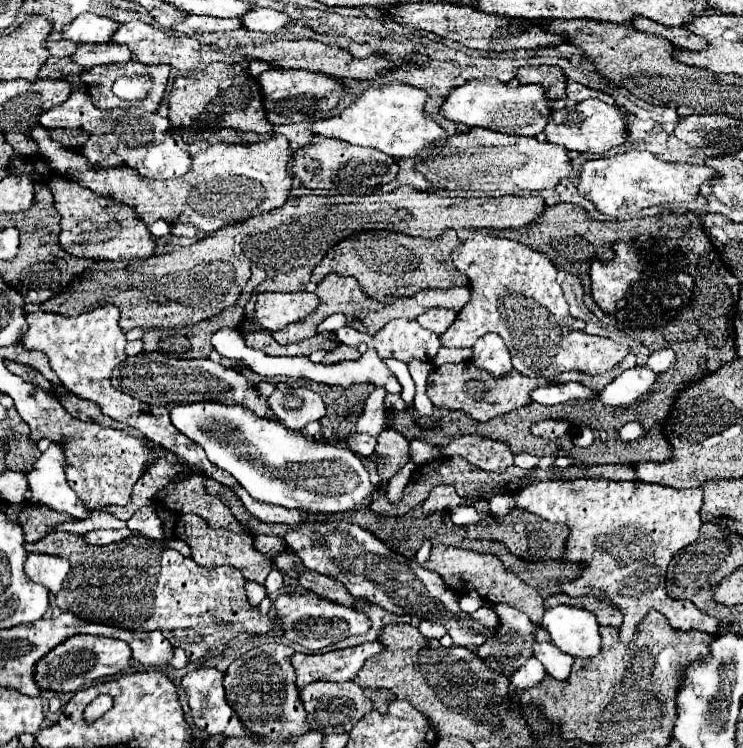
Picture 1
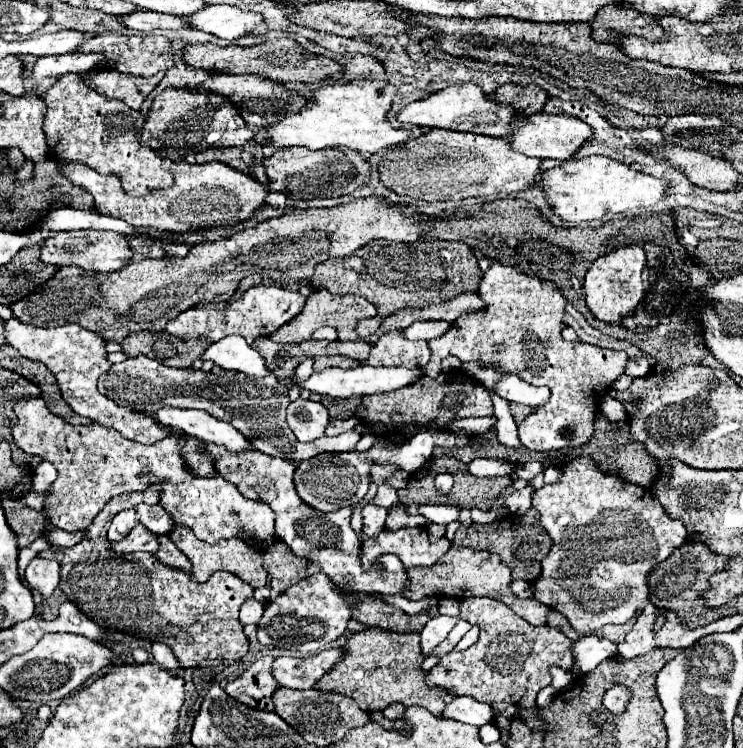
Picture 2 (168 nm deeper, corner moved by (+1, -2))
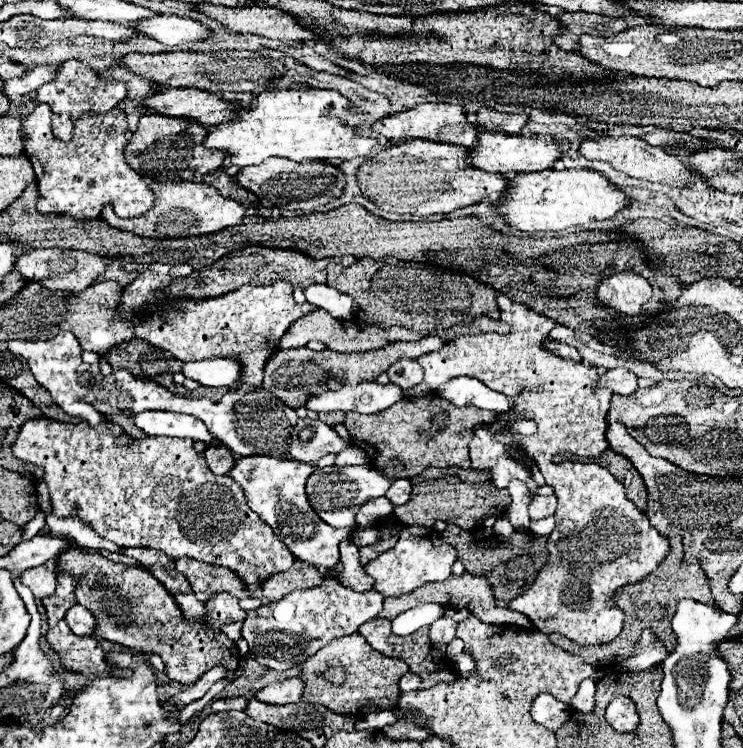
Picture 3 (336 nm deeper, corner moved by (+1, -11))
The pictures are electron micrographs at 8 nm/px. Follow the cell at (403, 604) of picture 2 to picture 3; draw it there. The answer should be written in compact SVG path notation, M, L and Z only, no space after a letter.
M326 577L320 587L292 591L280 601L270 601L248 611L242 623L242 637L248 643L248 653L260 665L274 671L286 671L290 667L298 667L306 657L314 655L332 639L356 633L362 623L378 617L383 601L383 596L374 589L356 593L336 583L336 579Z

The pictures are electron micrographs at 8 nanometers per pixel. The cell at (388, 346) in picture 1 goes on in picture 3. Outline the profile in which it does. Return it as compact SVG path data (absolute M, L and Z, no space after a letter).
M400 359L388 369L388 377L392 383L400 385L402 389L416 387L422 381L424 369L418 365L418 361L412 359Z

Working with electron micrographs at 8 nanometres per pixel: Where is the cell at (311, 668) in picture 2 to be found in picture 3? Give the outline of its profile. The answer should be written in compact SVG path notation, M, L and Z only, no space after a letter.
M300 677L284 679L278 683L272 683L260 691L256 691L256 699L268 705L288 705L288 703L298 703L304 691L304 683Z

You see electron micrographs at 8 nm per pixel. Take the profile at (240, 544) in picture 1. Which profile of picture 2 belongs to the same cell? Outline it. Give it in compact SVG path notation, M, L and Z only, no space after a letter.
M176 524L174 530L170 532L170 540L188 556L188 560L192 562L192 574L194 574L194 578L198 582L206 582L218 570L228 570L228 572L234 572L236 576L240 576L252 588L260 588L260 586L268 584L268 572L262 566L262 552L258 548L254 548L254 546L248 546L240 538L218 540L214 544L208 544L208 542L198 540L188 526Z

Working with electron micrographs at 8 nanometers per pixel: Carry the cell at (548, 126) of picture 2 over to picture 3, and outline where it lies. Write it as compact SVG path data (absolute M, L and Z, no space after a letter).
M480 131L480 139L476 145L468 149L468 165L490 171L490 173L532 173L544 171L554 165L560 157L560 143L550 137L520 137L520 135L506 135L506 133L490 133Z

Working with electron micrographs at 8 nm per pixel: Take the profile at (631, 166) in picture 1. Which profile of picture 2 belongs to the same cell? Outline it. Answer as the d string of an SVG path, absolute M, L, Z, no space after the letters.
M590 156L580 160L566 160L556 168L544 170L540 176L540 186L544 188L548 202L554 206L556 214L562 220L592 222L608 212L618 214L666 200L670 182L632 170L630 164L618 162L608 156Z

